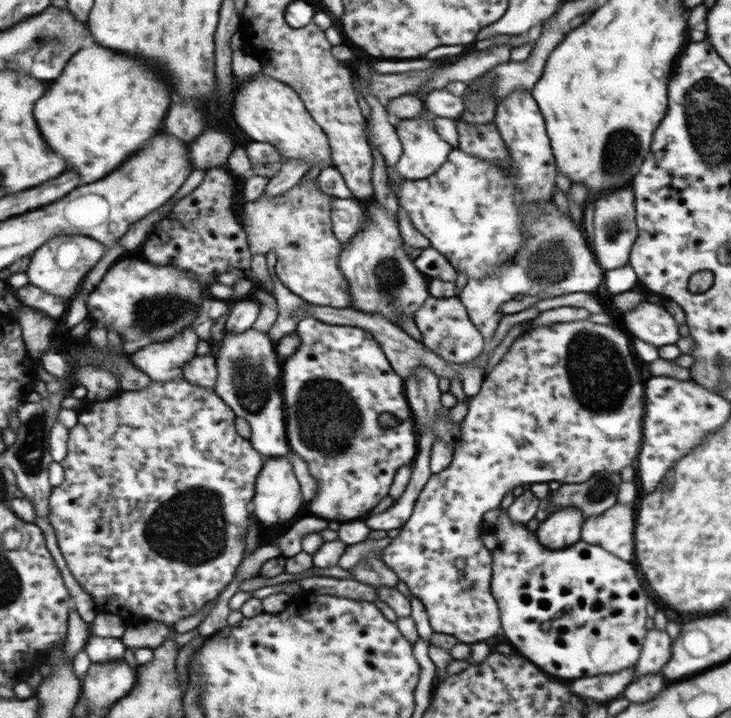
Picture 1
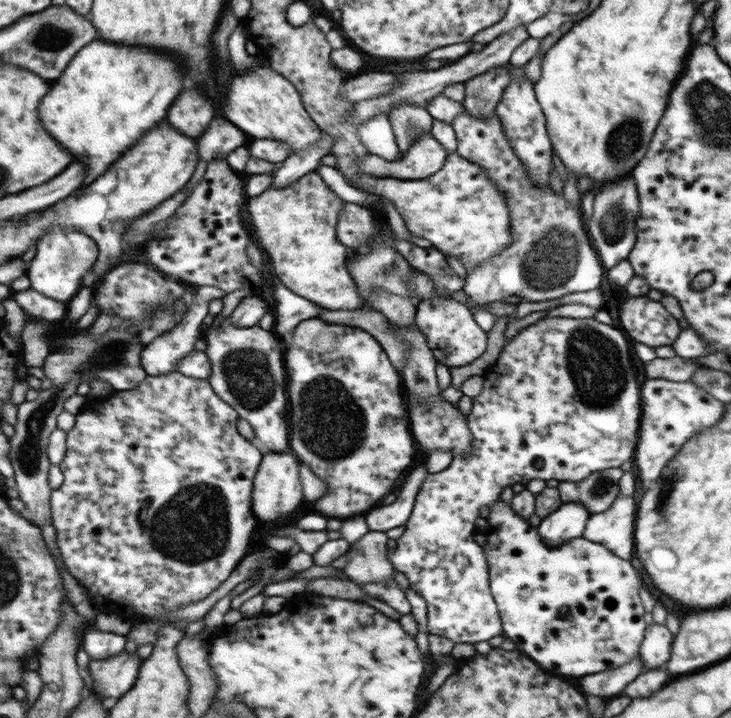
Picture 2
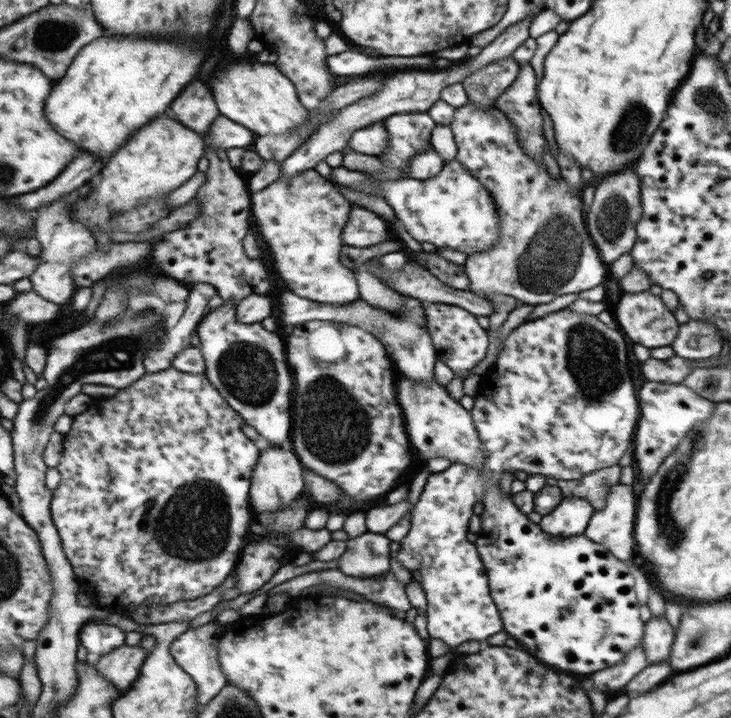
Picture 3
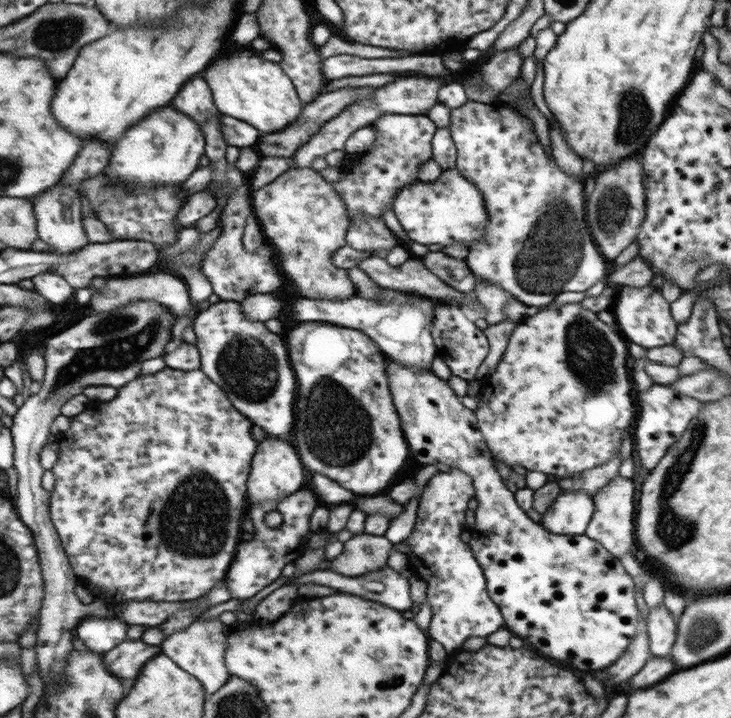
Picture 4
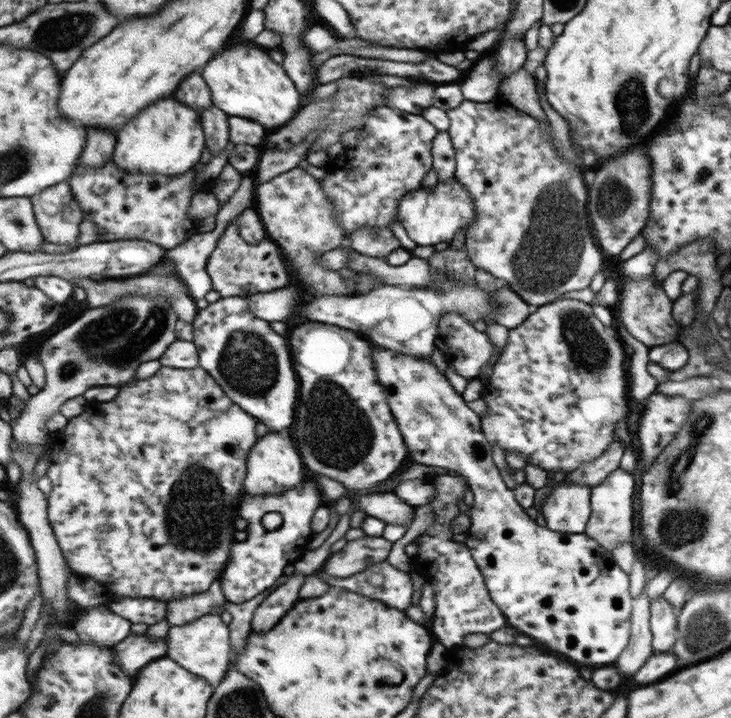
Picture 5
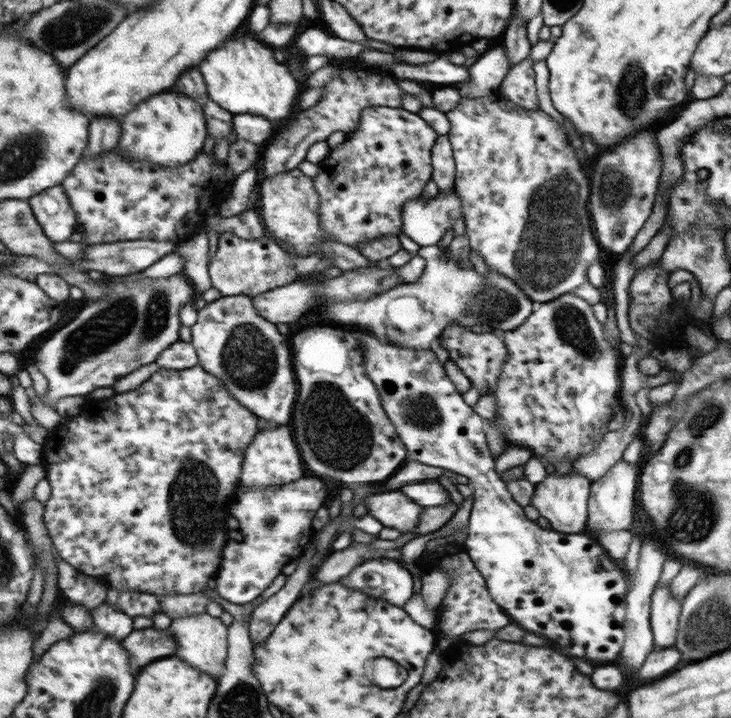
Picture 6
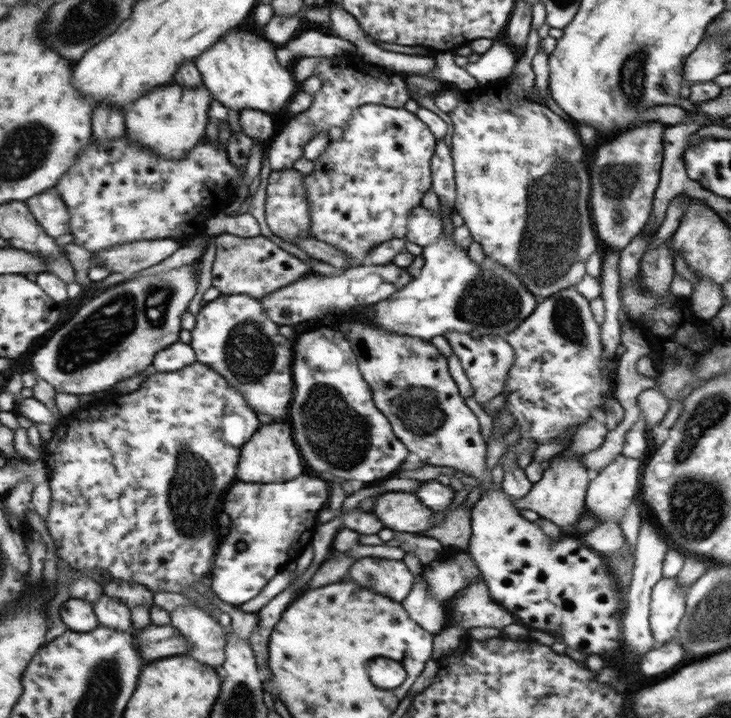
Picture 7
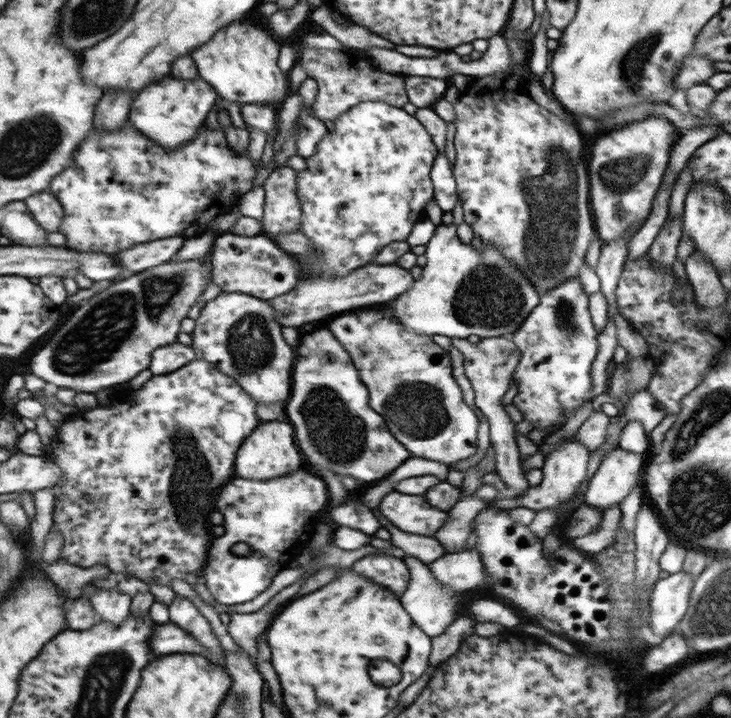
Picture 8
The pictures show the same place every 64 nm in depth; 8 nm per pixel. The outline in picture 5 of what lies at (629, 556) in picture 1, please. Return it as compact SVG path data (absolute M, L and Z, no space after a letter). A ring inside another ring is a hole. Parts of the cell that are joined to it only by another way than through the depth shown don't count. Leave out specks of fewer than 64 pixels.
M621 467L609 474L593 488L590 488L590 520L586 523L585 536L595 539L606 551L613 552L619 544L630 538L633 530L633 492L635 484L630 472Z

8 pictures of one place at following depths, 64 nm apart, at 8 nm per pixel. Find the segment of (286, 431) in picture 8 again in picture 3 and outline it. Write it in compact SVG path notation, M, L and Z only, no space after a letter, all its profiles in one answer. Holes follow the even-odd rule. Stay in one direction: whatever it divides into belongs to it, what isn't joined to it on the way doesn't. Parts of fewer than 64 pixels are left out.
M269 446L258 454L250 486L251 506L254 506L257 513L282 509L303 494L304 472L301 472L299 461L293 452L289 452L289 449L285 450L283 447Z

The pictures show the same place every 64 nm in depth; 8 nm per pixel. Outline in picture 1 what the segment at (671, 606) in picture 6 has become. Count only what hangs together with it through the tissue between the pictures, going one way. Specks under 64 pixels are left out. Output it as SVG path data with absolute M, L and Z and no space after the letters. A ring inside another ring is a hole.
M651 627L643 639L643 646L634 664L633 678L659 673L662 666L670 657L672 641L664 630Z

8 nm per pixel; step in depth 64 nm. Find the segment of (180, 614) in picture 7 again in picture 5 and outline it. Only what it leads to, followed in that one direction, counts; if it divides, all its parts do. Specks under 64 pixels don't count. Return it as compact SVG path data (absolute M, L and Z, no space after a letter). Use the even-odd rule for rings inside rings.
M209 613L197 620L172 626L167 640L169 649L167 657L175 660L193 674L198 674L208 680L216 690L230 669L230 625L225 624L220 615Z

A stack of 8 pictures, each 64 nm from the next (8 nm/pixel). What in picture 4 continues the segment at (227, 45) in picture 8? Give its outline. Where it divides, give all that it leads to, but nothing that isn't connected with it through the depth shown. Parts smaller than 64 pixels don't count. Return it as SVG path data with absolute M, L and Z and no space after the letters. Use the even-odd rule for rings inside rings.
M249 46L229 56L217 57L202 76L212 88L220 114L254 126L261 135L285 129L302 114L302 100L285 72L277 64L260 58Z

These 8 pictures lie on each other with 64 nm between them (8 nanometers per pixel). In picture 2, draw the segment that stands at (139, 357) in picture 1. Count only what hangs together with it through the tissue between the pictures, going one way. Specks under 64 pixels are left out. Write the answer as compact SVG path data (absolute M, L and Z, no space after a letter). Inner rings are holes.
M200 285L196 287L194 293L190 295L192 299L190 299L189 304L187 304L188 309L181 324L155 338L142 352L143 366L147 366L147 372L149 372L151 376L161 376L162 374L169 374L178 370L178 362L182 358L185 358L185 355L193 352L195 342L203 336L201 324L203 324L205 316L209 314L209 302L215 300L215 298L221 299L225 295L227 295L225 291L210 286Z

